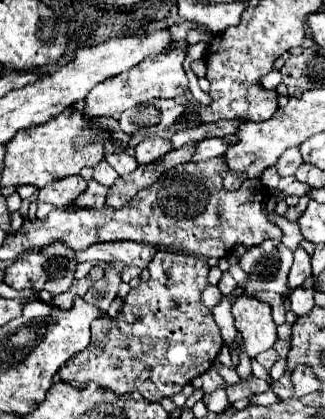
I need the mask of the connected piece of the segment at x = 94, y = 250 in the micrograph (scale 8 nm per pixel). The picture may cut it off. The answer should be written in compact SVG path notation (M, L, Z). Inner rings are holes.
M119 241L119 243L99 243L99 245L93 245L91 249L85 249L85 251L77 251L77 257L79 257L79 263L83 261L105 261L105 263L111 263L111 261L123 261L127 265L135 265L135 267L141 267L145 269L153 255L157 253L157 247L151 245L151 243L137 243L137 241Z

